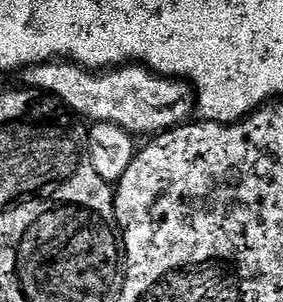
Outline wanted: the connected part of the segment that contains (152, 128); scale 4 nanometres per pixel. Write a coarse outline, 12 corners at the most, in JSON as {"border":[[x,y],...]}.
{"border":[[144,66],[24,69],[78,117],[149,138],[186,123],[186,81]]}

